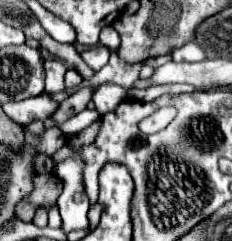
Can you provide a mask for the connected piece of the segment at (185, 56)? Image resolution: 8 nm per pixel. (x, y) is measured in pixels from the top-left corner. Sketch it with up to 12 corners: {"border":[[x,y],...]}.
{"border":[[194,42],[174,48],[174,62],[198,62],[206,56]]}

